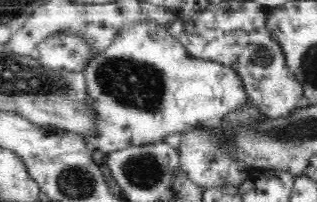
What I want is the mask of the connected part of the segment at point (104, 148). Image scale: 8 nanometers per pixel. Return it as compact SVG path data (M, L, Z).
M150 19L125 27L106 51L89 61L83 73L97 122L95 132L82 138L91 139L95 151L107 155L220 121L249 99L233 68L192 56L178 39Z

